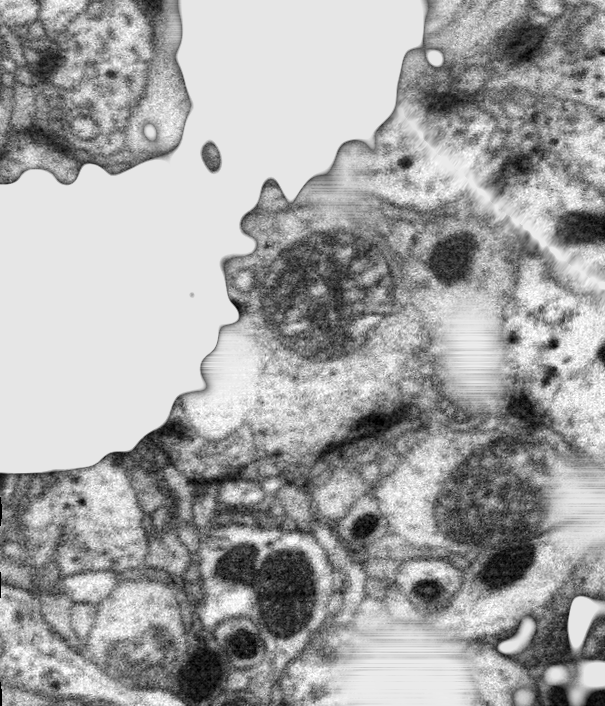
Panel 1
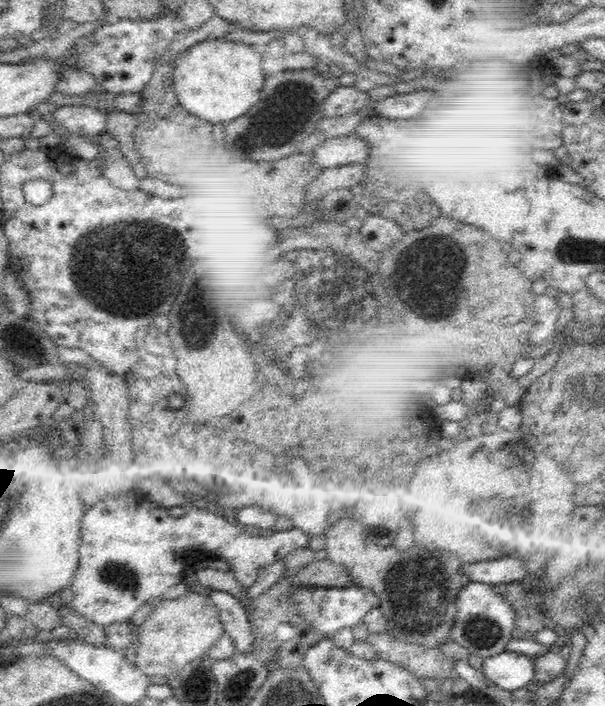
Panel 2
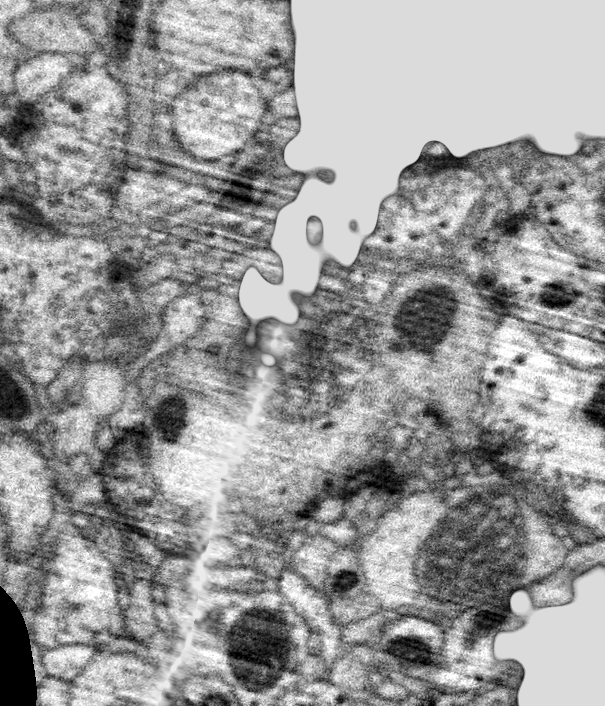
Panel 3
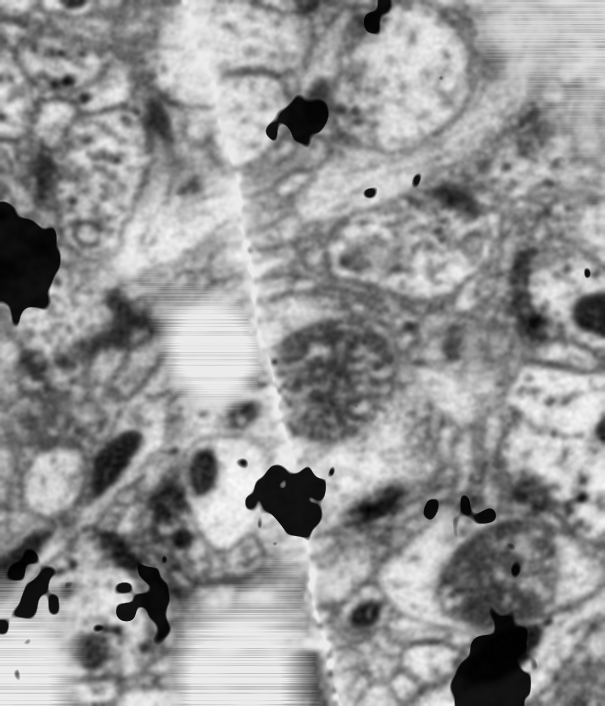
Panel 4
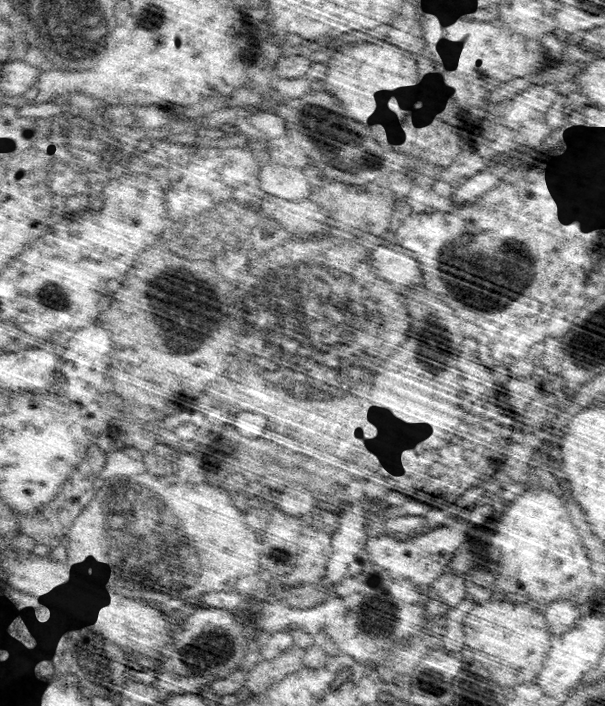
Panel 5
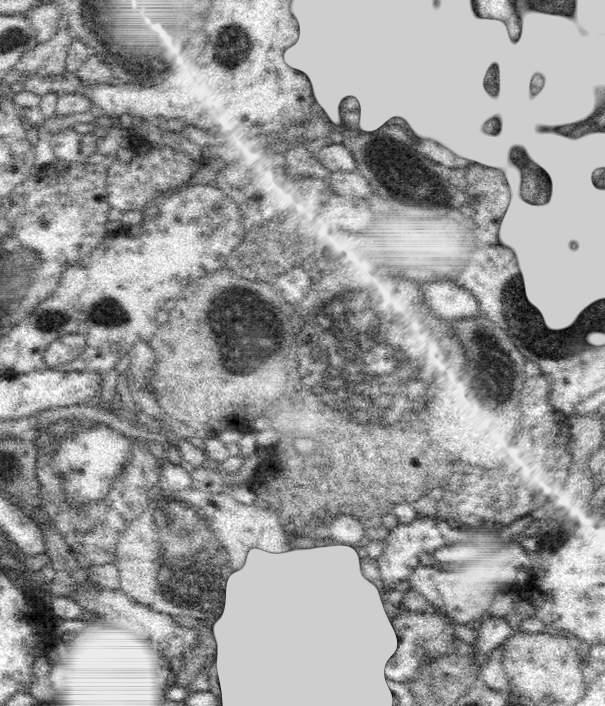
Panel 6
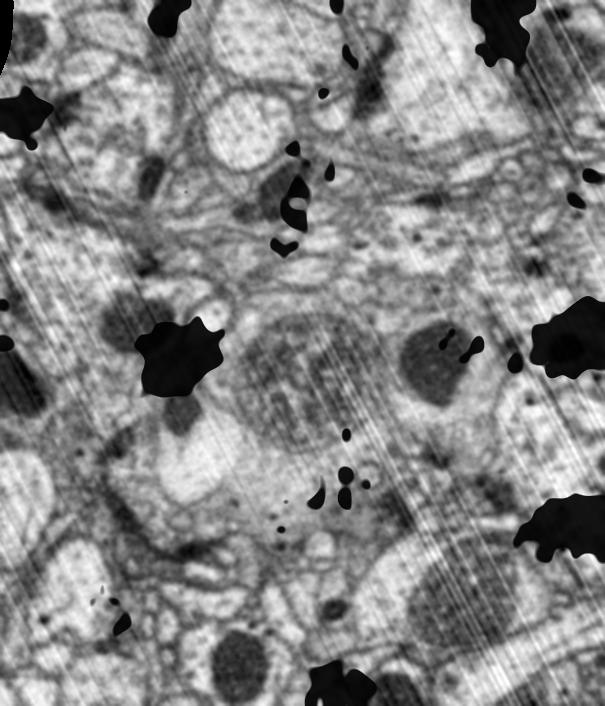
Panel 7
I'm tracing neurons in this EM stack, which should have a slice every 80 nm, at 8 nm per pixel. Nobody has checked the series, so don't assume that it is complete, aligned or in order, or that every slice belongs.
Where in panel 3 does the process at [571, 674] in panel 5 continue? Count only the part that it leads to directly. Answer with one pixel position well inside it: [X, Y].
[53, 696]

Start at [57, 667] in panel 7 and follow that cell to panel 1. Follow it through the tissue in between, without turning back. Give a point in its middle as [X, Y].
[90, 587]

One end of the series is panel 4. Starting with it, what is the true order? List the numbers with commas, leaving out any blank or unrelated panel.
4, 1, 3, 7, 5, 6, 2

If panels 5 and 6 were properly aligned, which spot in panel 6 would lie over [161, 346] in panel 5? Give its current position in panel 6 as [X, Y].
[217, 365]

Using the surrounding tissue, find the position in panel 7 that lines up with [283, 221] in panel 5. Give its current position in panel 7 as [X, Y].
[335, 272]

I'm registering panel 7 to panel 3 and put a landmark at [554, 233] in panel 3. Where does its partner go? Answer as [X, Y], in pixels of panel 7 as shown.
[572, 286]

